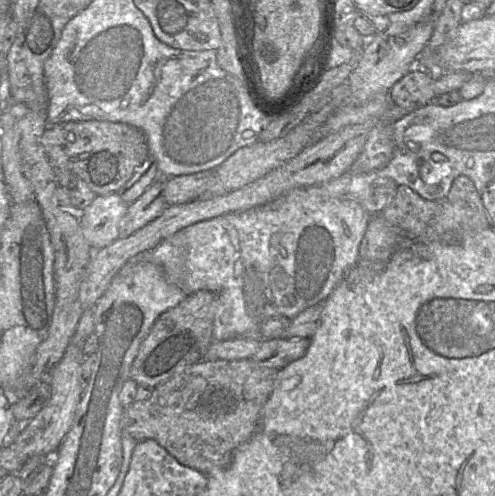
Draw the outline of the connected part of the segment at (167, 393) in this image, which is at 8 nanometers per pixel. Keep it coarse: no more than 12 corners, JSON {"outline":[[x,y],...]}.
{"outline":[[201,361],[123,433],[207,475],[259,430],[278,371]]}

